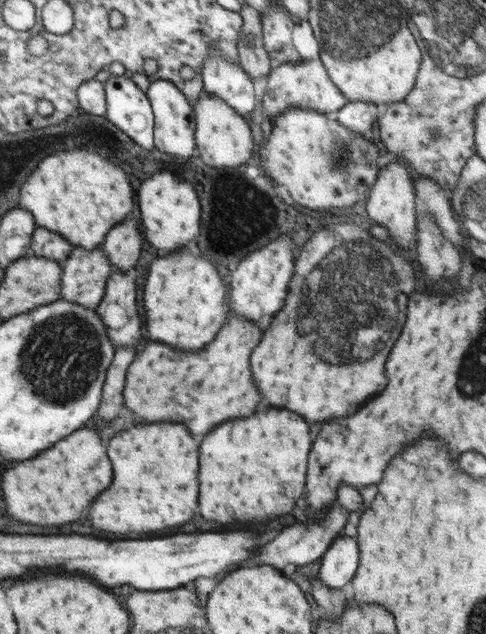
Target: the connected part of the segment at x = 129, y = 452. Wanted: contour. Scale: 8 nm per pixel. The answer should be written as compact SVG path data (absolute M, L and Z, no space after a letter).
M145 423L135 425L125 431L119 431L109 443L109 459L113 459L113 467L117 467L117 479L113 479L113 487L93 503L89 509L91 523L95 529L105 533L155 533L169 527L177 527L187 523L197 509L197 469L199 469L199 445L195 443L189 429L181 423Z

